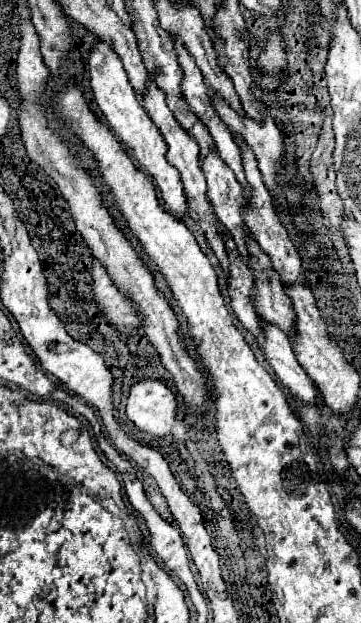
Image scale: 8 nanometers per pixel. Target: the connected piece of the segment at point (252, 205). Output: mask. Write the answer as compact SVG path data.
M235 136L235 140L237 140L237 144L241 146L241 152L243 152L243 166L245 166L247 182L253 186L251 192L245 192L247 200L249 200L249 212L245 214L245 222L247 222L247 226L251 228L253 238L257 240L257 244L261 246L261 250L265 250L265 254L271 256L273 266L275 266L275 270L281 274L281 280L285 282L285 286L291 286L293 282L299 282L299 284L307 286L307 270L305 270L305 266L303 266L303 258L299 256L299 252L297 252L295 244L293 244L293 240L289 238L285 226L281 224L281 220L279 220L279 216L277 216L277 210L275 210L273 200L271 200L271 194L267 192L267 188L265 188L265 184L263 184L263 180L261 180L261 172L259 172L259 168L257 168L257 160L255 160L253 152L241 142L241 138Z

